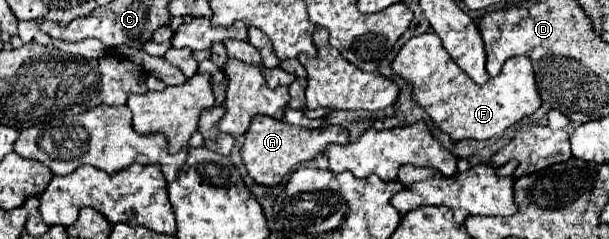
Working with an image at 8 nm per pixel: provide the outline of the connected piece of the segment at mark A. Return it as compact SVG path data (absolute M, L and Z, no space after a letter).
M257 115L257 117L253 117L249 131L245 133L245 145L243 145L241 155L243 155L243 163L249 171L249 175L259 185L277 187L281 183L281 179L285 177L285 173L289 173L299 163L315 159L319 153L323 153L327 149L329 143L347 145L349 143L347 129L339 127L339 125L327 125L321 131L307 131L307 135L305 133L301 135L301 127L295 127L295 125L265 117L265 115Z

